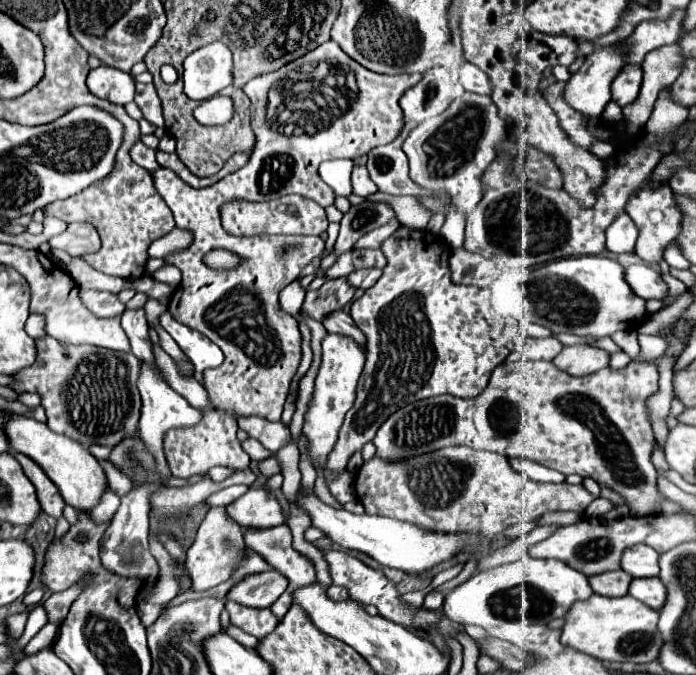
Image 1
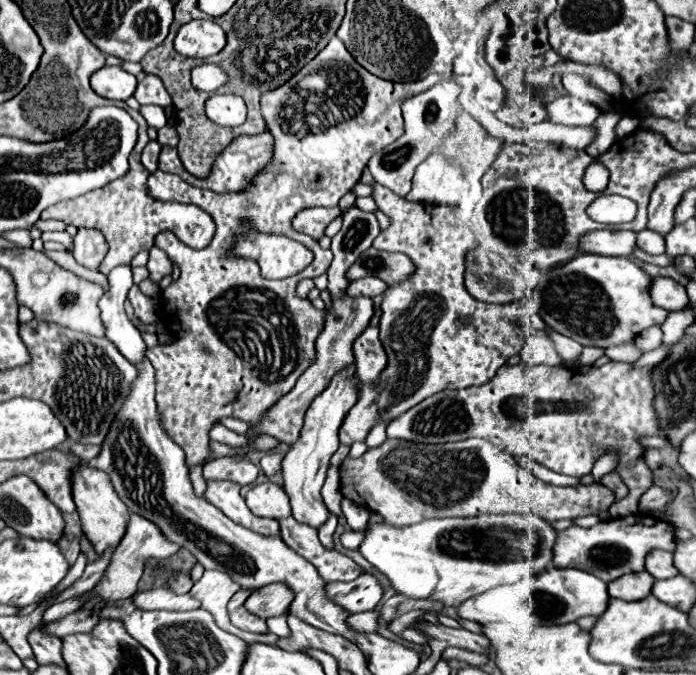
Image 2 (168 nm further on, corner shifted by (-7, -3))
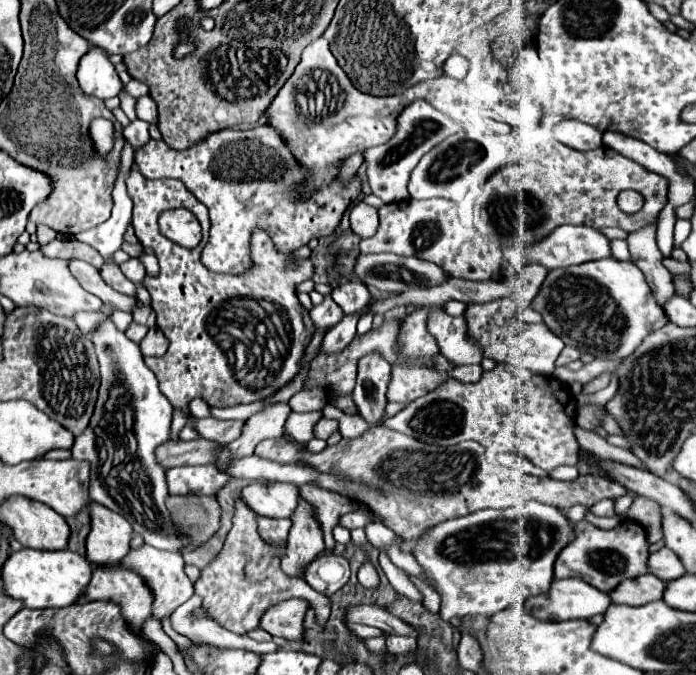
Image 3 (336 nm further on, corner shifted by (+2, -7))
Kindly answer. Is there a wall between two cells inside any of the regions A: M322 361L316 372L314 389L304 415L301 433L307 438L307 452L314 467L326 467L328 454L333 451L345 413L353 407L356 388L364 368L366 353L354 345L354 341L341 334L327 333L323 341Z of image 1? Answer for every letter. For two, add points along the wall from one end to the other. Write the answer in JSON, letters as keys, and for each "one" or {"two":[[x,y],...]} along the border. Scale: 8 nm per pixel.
{"A":"one"}

